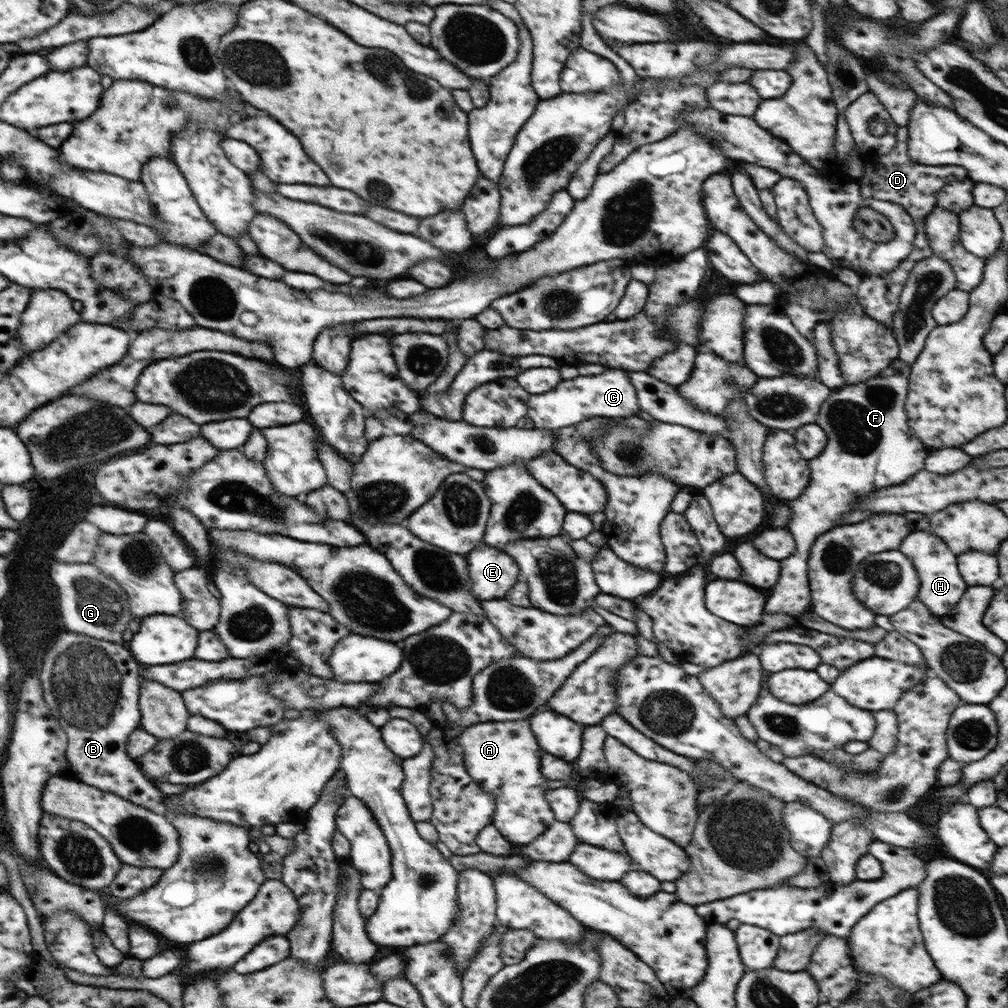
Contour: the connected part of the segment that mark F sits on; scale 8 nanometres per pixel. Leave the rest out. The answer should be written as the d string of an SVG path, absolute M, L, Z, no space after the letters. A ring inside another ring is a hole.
M899 359L894 360L876 378L834 390L828 396L828 400L822 404L816 424L820 424L826 430L828 446L822 450L822 454L818 454L814 460L810 459L808 462L812 474L812 478L808 482L808 490L804 490L804 494L800 498L790 502L794 518L788 520L788 530L794 534L794 540L798 538L798 548L796 548L796 554L792 554L790 558L780 562L780 566L782 566L782 574L778 580L780 584L776 584L772 588L772 594L766 600L766 614L786 614L786 616L792 616L792 620L804 620L804 616L808 616L808 612L812 612L806 562L808 562L810 548L816 542L816 538L841 525L838 520L842 520L844 514L854 510L854 508L846 508L846 506L856 504L860 498L868 498L872 492L876 492L880 488L896 487L924 468L924 460L931 450L924 446L922 440L916 437L914 431L910 429L905 409L910 374L910 365Z

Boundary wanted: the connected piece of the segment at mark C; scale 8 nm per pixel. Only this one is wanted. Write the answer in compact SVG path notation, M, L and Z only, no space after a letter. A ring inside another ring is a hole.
M610 368L610 370L606 370L604 374L598 374L598 376L578 376L578 378L572 378L572 380L562 380L554 390L546 392L546 396L536 394L536 396L530 396L530 400L528 400L528 416L532 418L534 428L546 428L546 430L572 426L572 424L578 424L582 420L593 419L592 416L607 418L608 420L634 417L639 412L638 408L640 406L638 406L634 386L630 384L630 376L628 376L628 372L618 370L618 368Z

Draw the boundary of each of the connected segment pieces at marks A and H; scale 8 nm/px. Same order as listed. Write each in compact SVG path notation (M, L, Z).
M511 720L504 722L476 723L461 731L457 737L458 743L464 748L464 765L468 774L482 789L496 797L496 810L492 824L498 831L510 840L512 845L531 844L535 838L541 836L554 823L554 813L550 804L544 798L544 776L540 774L540 746L532 746L534 734L530 730L528 720Z
M909 532L908 536L902 540L899 551L903 552L918 570L918 576L920 576L918 599L928 606L928 610L942 617L944 612L954 608L956 602L962 598L962 586L968 588L968 584L962 580L956 568L956 556L948 550L946 543L928 532Z

